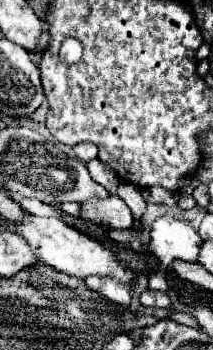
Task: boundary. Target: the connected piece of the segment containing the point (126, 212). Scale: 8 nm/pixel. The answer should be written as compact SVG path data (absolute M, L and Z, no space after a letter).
M116 194L104 200L86 200L80 204L80 218L94 224L106 226L110 230L122 230L132 226L132 212Z

